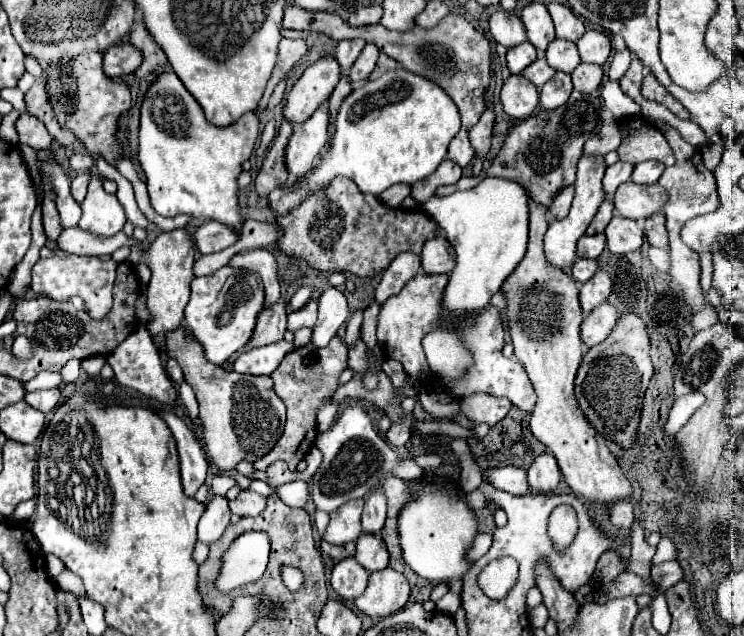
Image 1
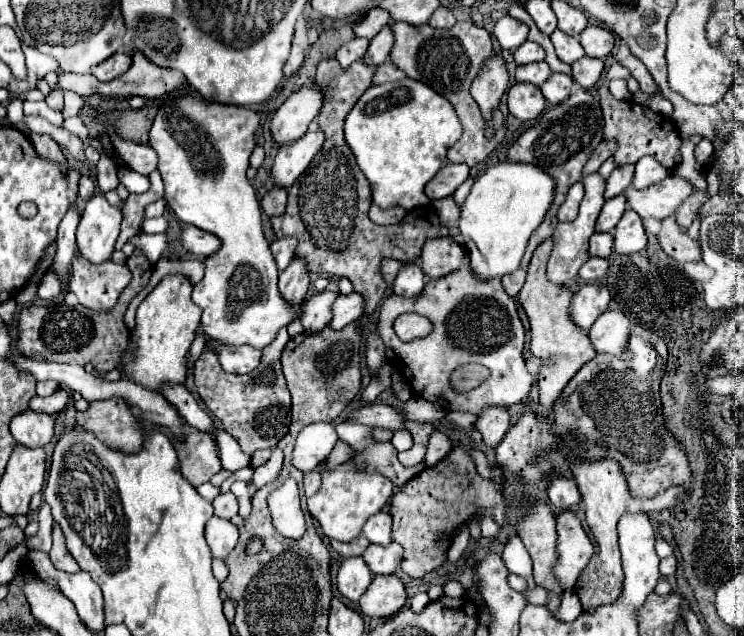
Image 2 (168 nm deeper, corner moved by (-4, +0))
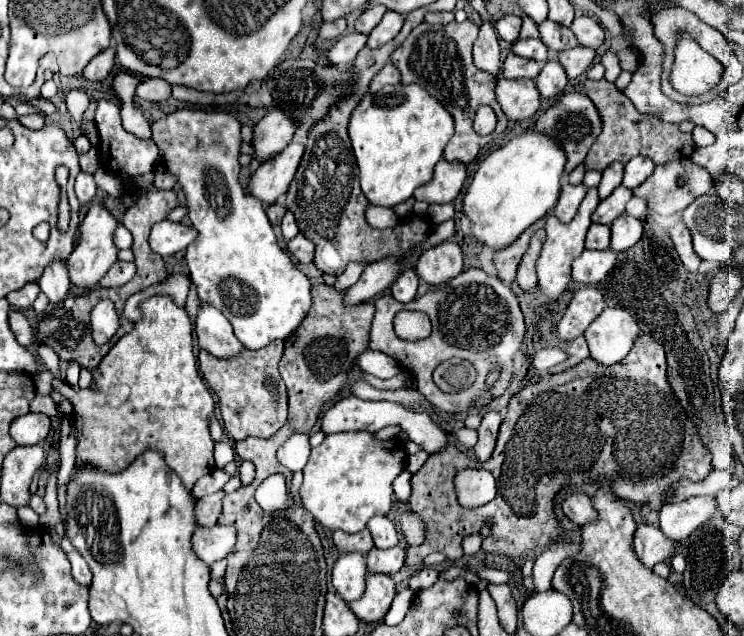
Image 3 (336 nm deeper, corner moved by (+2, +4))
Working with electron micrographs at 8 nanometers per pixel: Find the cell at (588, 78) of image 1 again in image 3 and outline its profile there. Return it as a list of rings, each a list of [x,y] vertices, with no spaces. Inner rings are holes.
[[[585,46],[559,52],[559,62],[571,80],[579,78],[593,64],[593,58],[595,58],[595,50],[585,48]]]

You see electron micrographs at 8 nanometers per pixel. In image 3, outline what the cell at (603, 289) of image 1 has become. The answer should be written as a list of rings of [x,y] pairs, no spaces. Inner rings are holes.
[[[593,286],[579,288],[573,294],[567,310],[563,312],[557,324],[559,338],[561,340],[577,338],[601,314],[601,310],[603,310],[603,294]]]

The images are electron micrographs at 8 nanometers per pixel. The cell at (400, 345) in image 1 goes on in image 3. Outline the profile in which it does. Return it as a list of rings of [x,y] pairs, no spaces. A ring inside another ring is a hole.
[[[469,268],[469,270],[461,272],[459,276],[455,276],[453,280],[439,284],[439,286],[429,286],[429,284],[423,286],[423,284],[425,282],[421,282],[421,288],[419,288],[419,294],[415,296],[415,300],[411,300],[407,304],[399,304],[391,296],[377,298],[375,318],[373,318],[371,332],[369,332],[369,348],[385,352],[389,356],[395,356],[395,360],[407,372],[415,374],[417,390],[443,412],[451,412],[451,414],[469,412],[477,406],[479,396],[483,392],[491,392],[491,398],[499,398],[509,388],[509,384],[515,376],[513,360],[515,360],[517,352],[521,350],[521,342],[523,342],[523,334],[525,334],[523,314],[519,310],[515,292],[509,286],[505,286],[499,278],[489,276],[479,268]],[[403,308],[419,310],[429,316],[429,320],[433,322],[433,332],[429,338],[417,340],[417,342],[403,342],[395,336],[393,318]],[[453,356],[475,364],[477,380],[469,390],[445,394],[435,386],[431,374],[437,364],[441,364],[443,360],[449,360]],[[493,370],[499,372],[499,378],[495,380],[495,384],[487,386],[485,384],[487,376]]]

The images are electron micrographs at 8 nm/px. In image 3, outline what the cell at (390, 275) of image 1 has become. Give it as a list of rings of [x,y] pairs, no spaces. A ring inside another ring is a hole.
[[[405,270],[391,286],[391,294],[395,300],[399,302],[411,302],[417,294],[417,286],[419,286],[419,278],[413,270]]]

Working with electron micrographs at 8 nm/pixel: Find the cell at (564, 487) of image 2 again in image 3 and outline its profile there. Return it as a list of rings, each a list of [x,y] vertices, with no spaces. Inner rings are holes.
[[[569,492],[563,496],[563,502],[561,502],[561,508],[565,512],[565,516],[569,520],[573,520],[575,524],[583,526],[591,520],[597,518],[593,506],[591,506],[591,498],[583,492]]]

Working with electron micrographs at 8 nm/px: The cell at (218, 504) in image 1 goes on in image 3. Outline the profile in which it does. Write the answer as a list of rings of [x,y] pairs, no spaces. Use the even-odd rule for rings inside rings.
[[[215,524],[211,528],[197,528],[193,534],[193,550],[205,562],[213,564],[223,560],[235,546],[235,528]]]

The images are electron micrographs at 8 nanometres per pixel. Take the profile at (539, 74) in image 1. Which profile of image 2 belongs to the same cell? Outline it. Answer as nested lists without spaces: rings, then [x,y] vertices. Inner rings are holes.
[[[533,62],[533,64],[525,64],[525,66],[517,66],[515,80],[541,86],[549,78],[549,74],[551,74],[551,68],[547,62]]]

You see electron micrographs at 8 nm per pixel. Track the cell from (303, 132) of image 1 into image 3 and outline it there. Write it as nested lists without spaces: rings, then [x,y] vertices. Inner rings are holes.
[[[293,140],[275,158],[263,162],[251,178],[249,192],[255,198],[259,198],[261,202],[265,202],[265,206],[277,202],[277,198],[287,192],[289,182],[293,180],[299,160],[303,156],[303,150],[305,150],[305,146],[301,142]]]

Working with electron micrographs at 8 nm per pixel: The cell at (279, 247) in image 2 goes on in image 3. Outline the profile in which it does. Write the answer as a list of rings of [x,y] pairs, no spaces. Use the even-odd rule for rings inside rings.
[[[287,212],[287,214],[285,214],[285,218],[283,218],[283,222],[281,222],[281,234],[283,234],[285,242],[293,240],[293,238],[299,234],[299,228],[297,228],[295,218],[291,216],[291,212]]]

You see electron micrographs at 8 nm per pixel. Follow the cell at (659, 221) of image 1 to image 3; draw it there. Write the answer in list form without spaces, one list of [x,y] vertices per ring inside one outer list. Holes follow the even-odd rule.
[[[677,222],[675,226],[671,226],[669,228],[669,236],[671,236],[673,246],[675,246],[681,262],[685,264],[685,268],[689,272],[697,272],[701,260],[699,260],[699,256],[695,254],[693,246],[691,246],[691,232],[685,228],[685,224],[683,222]]]

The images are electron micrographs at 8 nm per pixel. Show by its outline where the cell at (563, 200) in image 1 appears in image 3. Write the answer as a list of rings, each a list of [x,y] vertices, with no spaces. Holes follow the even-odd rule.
[[[565,184],[561,188],[561,196],[555,204],[555,210],[553,214],[561,220],[561,222],[571,222],[581,200],[585,198],[585,192],[587,192],[587,186],[585,184]]]

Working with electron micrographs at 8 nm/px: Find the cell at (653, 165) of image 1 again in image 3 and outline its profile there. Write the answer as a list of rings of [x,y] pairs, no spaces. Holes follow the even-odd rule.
[[[635,156],[633,160],[629,160],[627,164],[625,164],[625,178],[623,178],[623,186],[627,186],[627,188],[635,188],[635,186],[639,186],[641,182],[645,182],[651,174],[653,174],[653,168],[655,168],[655,164],[649,160],[649,158],[645,158],[645,156]]]

